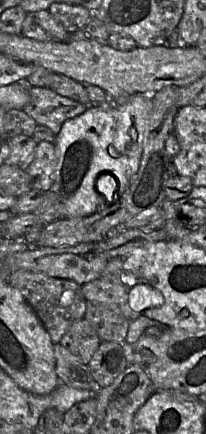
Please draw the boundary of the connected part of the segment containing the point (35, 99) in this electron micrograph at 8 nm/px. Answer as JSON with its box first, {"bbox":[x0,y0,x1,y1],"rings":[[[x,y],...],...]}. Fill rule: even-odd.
{"bbox":[23,86,89,135],"rings":[[[32,86],[29,94],[29,102],[23,111],[38,125],[48,127],[55,135],[59,133],[66,120],[81,115],[89,107],[46,87]]]}

